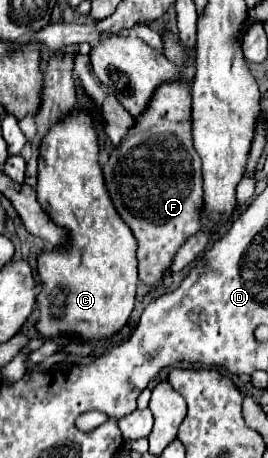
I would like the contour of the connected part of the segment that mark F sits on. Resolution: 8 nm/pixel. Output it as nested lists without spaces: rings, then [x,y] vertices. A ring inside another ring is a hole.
[[[164,34],[164,56],[168,60],[174,60],[184,78],[188,78],[188,86],[162,86],[156,90],[156,98],[152,98],[148,110],[136,118],[136,126],[124,136],[124,142],[112,150],[108,164],[102,168],[106,178],[106,188],[110,192],[110,198],[122,216],[122,220],[130,226],[134,238],[138,240],[138,272],[140,280],[148,286],[154,286],[164,270],[168,268],[168,262],[172,262],[172,254],[180,248],[180,242],[184,238],[196,234],[198,230],[198,208],[202,206],[202,172],[200,172],[200,156],[196,154],[192,146],[192,118],[190,118],[190,102],[188,94],[192,88],[192,66],[184,66],[184,48],[180,40],[176,40],[172,34]]]

